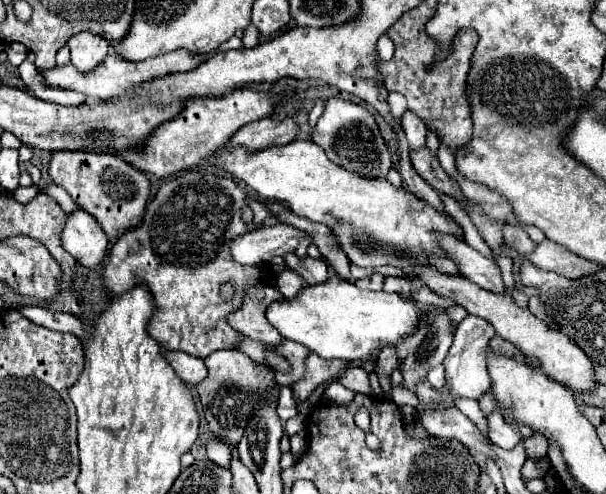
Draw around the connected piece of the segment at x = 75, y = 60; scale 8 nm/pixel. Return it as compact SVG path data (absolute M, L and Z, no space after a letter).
M87 31L73 35L67 45L71 49L71 63L79 73L93 71L99 63L103 63L109 51L107 39L101 39L101 35L93 35Z

